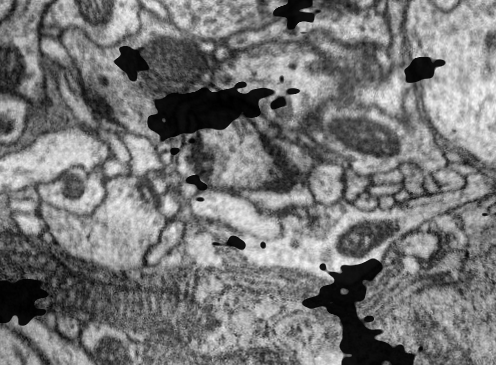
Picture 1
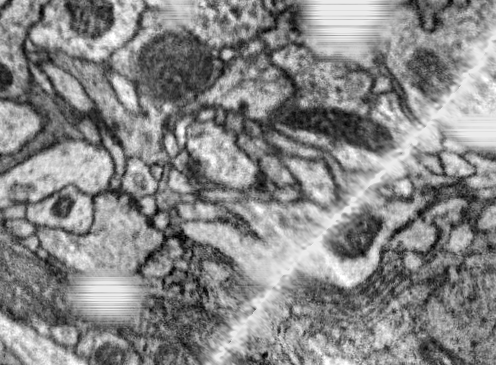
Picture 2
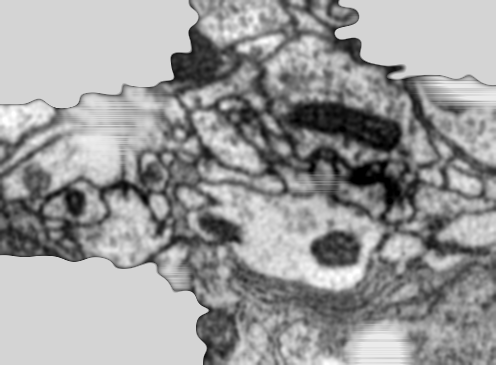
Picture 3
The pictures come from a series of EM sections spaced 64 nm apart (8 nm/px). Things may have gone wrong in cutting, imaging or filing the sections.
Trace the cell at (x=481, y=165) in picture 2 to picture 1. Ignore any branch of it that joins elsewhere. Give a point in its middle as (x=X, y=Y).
(x=340, y=243)

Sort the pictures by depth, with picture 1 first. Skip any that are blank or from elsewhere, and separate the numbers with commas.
1, 2, 3

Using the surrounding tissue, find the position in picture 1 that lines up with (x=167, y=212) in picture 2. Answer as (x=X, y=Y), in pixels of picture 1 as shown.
(x=171, y=201)

